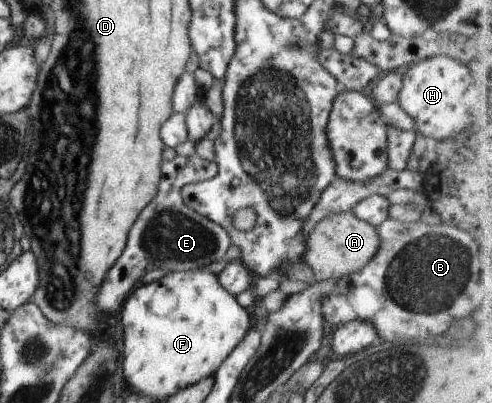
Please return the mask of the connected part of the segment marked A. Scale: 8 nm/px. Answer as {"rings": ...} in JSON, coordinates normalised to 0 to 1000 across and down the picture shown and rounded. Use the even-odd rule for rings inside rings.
{"rings":[[[715,526],[687,529],[652,546],[624,586],[618,650],[638,675],[640,700],[687,692],[705,680],[732,675],[772,615],[772,586],[762,561],[732,546]]]}

